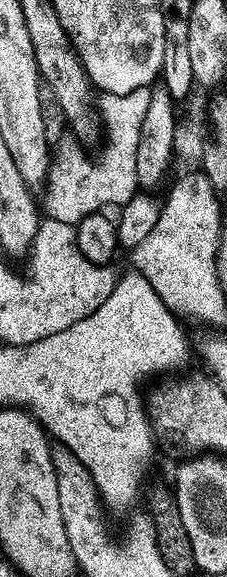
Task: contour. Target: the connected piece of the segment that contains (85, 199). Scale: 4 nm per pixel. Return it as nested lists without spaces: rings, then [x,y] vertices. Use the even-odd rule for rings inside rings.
[[[149,89],[128,92],[127,95],[103,93],[97,99],[96,110],[100,115],[104,141],[98,158],[90,159],[81,145],[59,145],[53,151],[46,180],[41,191],[40,206],[45,217],[60,220],[74,227],[89,214],[105,211],[105,206],[121,208],[139,193],[136,178],[136,146],[139,143],[140,126],[148,110]],[[46,190],[46,191],[45,191]],[[46,209],[46,210],[45,210]]]

